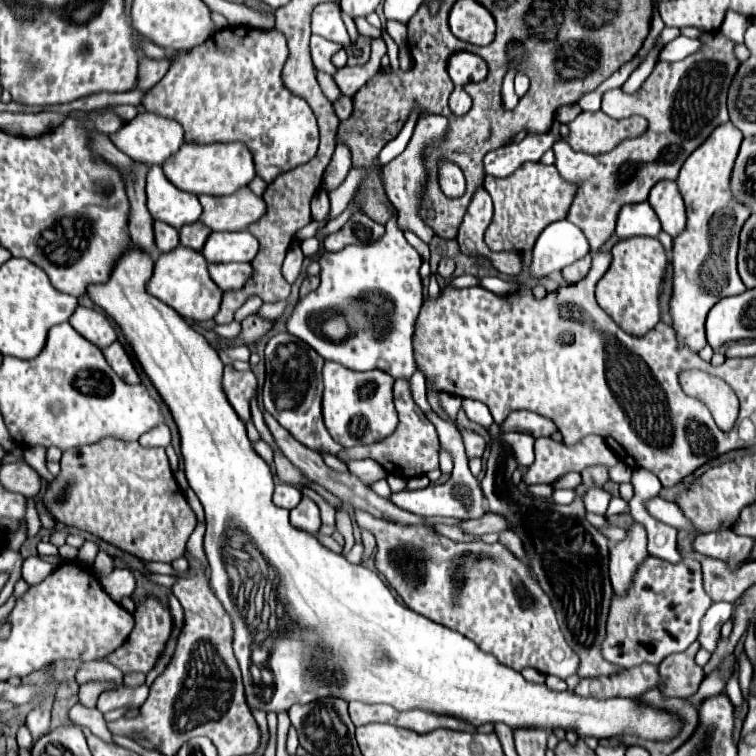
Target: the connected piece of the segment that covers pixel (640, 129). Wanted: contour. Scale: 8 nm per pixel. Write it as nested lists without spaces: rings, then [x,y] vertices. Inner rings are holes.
[[[595,111],[581,113],[568,127],[569,135],[560,140],[566,141],[576,152],[603,155],[615,149],[621,141],[643,135],[647,131],[647,121],[637,115],[617,121],[603,111]]]

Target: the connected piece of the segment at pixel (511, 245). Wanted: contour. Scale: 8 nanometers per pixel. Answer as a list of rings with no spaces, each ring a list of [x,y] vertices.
[[[527,161],[509,177],[485,177],[485,191],[491,195],[495,205],[493,221],[485,233],[485,243],[491,251],[529,251],[533,249],[543,227],[553,221],[565,219],[577,193],[577,183],[561,179],[555,165],[543,165]]]

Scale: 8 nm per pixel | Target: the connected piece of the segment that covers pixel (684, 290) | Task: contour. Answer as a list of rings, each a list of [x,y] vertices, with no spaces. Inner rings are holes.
[[[731,121],[717,127],[709,139],[697,147],[693,155],[689,155],[677,177],[677,187],[687,207],[687,227],[673,239],[671,317],[679,341],[691,347],[695,353],[707,345],[705,317],[709,309],[721,299],[713,293],[723,293],[723,297],[729,297],[747,289],[737,275],[737,247],[741,227],[749,219],[751,211],[741,207],[741,203],[737,203],[729,191],[729,177],[741,141],[743,135],[737,127],[733,127]]]

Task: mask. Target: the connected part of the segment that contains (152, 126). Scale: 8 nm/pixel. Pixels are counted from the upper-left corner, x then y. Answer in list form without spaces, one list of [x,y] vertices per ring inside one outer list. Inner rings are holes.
[[[145,111],[145,113],[139,113],[133,121],[129,121],[127,127],[121,127],[117,133],[113,133],[111,141],[123,153],[127,153],[131,159],[135,159],[139,163],[163,165],[183,145],[183,127],[173,119],[167,119],[167,117],[161,117],[161,115]]]

